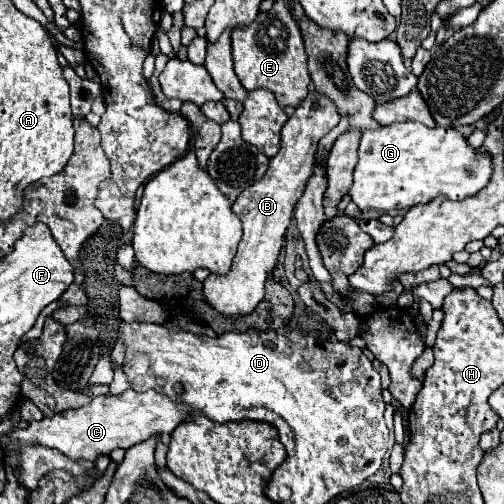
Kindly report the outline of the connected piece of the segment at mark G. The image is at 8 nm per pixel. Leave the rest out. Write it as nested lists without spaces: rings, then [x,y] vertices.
[[[404,121],[394,123],[388,127],[380,127],[374,131],[364,131],[358,147],[358,163],[354,167],[354,183],[350,187],[352,201],[364,211],[364,209],[378,209],[378,211],[396,211],[396,209],[408,209],[420,203],[430,203],[430,199],[436,199],[438,195],[446,199],[460,201],[464,197],[472,197],[480,191],[480,187],[486,187],[492,179],[492,157],[482,151],[480,147],[472,147],[468,139],[452,127],[426,127],[424,123],[416,121]]]

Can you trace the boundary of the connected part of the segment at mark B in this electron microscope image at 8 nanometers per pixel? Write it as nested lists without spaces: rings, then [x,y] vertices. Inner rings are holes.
[[[310,93],[300,107],[296,107],[294,115],[286,121],[282,127],[282,141],[276,157],[270,159],[266,175],[256,181],[252,187],[244,189],[238,199],[232,205],[232,211],[242,221],[242,241],[238,245],[232,269],[228,275],[210,275],[202,283],[202,295],[214,311],[226,317],[236,315],[248,315],[254,311],[254,307],[264,299],[266,295],[266,281],[274,273],[280,257],[280,249],[284,245],[284,233],[292,219],[292,209],[298,197],[304,191],[306,179],[312,175],[314,165],[314,153],[318,147],[318,141],[340,121],[340,115],[336,111],[336,105],[320,95]]]

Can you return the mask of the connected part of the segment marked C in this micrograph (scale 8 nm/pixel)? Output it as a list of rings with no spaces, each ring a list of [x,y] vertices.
[[[126,389],[120,395],[98,395],[80,409],[62,411],[52,417],[32,421],[28,429],[14,429],[10,439],[16,439],[20,445],[40,443],[46,447],[56,447],[72,459],[84,457],[96,461],[100,453],[110,453],[116,447],[130,449],[132,445],[142,443],[152,435],[172,433],[172,429],[176,429],[190,413],[192,407],[188,407],[188,403],[172,401],[160,391],[142,393],[136,389]]]

